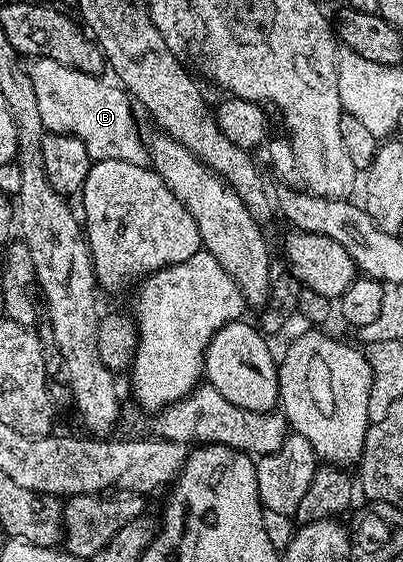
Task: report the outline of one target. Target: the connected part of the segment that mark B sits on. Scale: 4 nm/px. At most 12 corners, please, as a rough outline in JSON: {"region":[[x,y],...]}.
{"region":[[34,58],[49,133],[75,134],[94,162],[147,161],[121,85]]}

